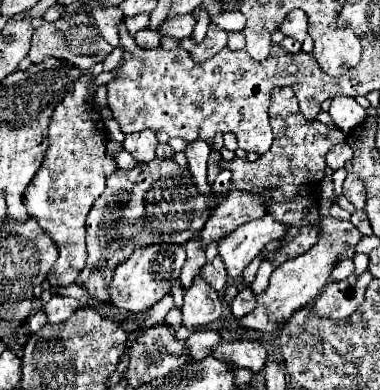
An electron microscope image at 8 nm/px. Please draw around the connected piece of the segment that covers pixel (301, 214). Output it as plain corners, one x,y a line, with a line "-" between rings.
279,86
271,94
271,106
269,106
269,120
273,128
273,146
259,156
259,160
239,160
235,166
237,172
233,172
231,188
245,190
245,192
263,192
267,188
273,188
273,198
269,206
269,214
275,216
275,220
281,220
281,224
289,224
289,232
285,234
285,246
281,250
266,253
265,260
273,260
275,266
283,264
285,260
291,260
305,250
309,250
317,242
319,232
319,188
307,186
317,184
325,176
325,154
331,146
345,140
345,134
339,128
329,130
325,124
317,120
305,120
299,112
295,92
287,86

